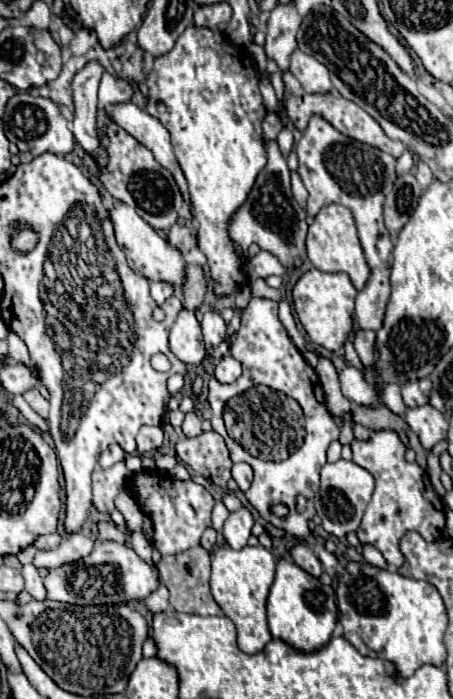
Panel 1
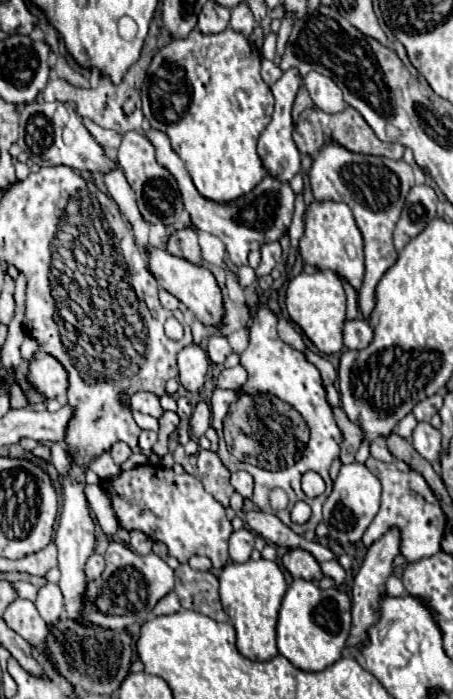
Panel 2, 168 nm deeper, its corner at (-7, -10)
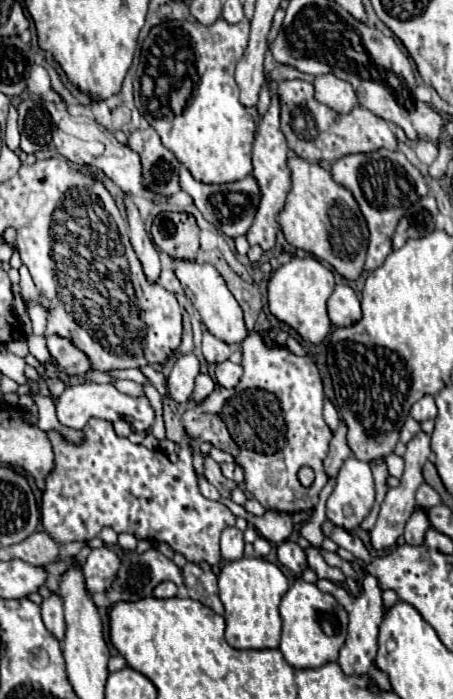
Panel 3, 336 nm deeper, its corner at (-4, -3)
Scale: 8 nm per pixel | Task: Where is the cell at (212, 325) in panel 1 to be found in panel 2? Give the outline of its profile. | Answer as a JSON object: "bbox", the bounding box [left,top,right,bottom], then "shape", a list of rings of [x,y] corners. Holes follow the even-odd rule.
{"bbox":[207,334,233,364],"shape":[[[221,334],[209,336],[209,342],[207,342],[207,356],[209,356],[211,362],[223,364],[225,358],[227,358],[231,352],[233,352],[233,350],[231,350],[231,346],[229,346],[229,342],[227,342],[225,336],[221,336]]]}

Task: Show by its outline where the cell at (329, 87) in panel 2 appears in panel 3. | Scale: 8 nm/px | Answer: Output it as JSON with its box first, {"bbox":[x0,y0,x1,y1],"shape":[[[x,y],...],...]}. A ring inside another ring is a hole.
{"bbox":[314,73,358,113],"shape":[[[332,73],[318,75],[314,79],[314,89],[316,89],[314,99],[338,113],[348,113],[358,103],[352,85],[334,77]]]}

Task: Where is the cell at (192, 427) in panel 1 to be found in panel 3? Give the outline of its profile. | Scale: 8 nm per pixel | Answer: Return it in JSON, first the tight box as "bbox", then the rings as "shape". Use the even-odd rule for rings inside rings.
{"bbox":[192,375,214,403],"shape":[[[198,375],[196,377],[196,387],[194,387],[194,393],[192,393],[192,401],[198,403],[198,401],[204,401],[210,393],[214,391],[214,381],[208,377],[208,375]]]}

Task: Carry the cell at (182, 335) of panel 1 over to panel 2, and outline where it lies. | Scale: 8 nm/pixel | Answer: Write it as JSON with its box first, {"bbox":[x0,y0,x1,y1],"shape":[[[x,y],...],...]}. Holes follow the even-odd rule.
{"bbox":[179,344,207,392],"shape":[[[191,344],[179,352],[179,384],[189,392],[199,392],[207,374],[207,354],[201,346]]]}

